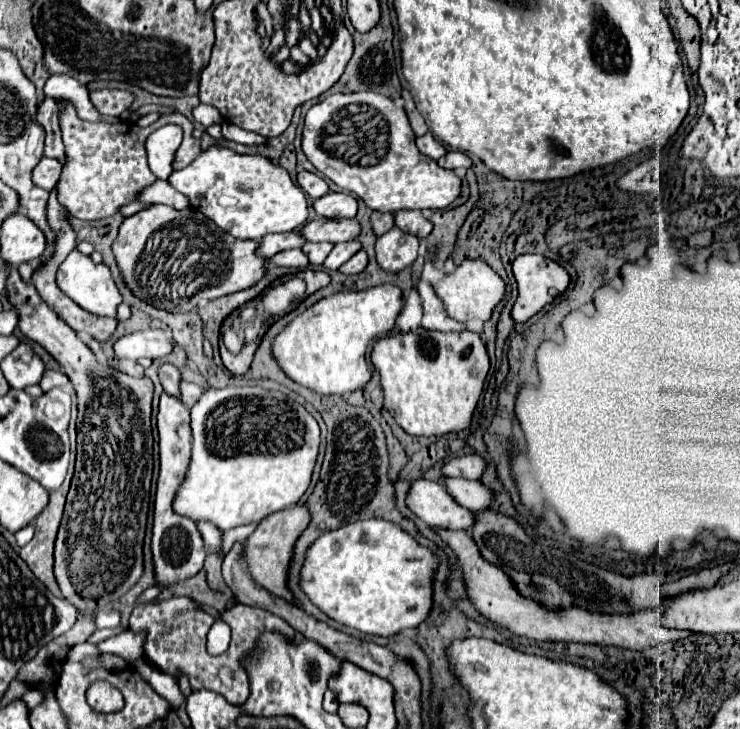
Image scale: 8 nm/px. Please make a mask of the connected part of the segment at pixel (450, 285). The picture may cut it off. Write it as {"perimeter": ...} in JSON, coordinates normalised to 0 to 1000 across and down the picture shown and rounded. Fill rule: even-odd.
{"perimeter":[[[631,354],[623,362],[618,362],[612,373],[601,376],[599,384],[588,387],[585,398],[596,409],[607,436],[620,439],[620,442],[634,442],[634,439],[655,442],[655,439],[661,439],[669,417],[680,409],[682,387],[674,381],[674,376],[658,359]]]}

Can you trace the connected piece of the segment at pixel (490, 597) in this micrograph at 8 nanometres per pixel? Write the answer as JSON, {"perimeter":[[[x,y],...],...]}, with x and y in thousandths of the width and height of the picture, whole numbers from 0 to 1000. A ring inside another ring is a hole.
{"perimeter":[[[582,724],[588,733],[604,743],[604,749],[615,757],[631,820],[636,823],[639,834],[661,848],[664,853],[672,853],[682,861],[688,861],[693,870],[718,875],[718,878],[753,878],[753,881],[791,881],[791,883],[809,883],[809,886],[831,886],[839,892],[872,892],[882,889],[888,883],[909,881],[931,875],[942,867],[931,864],[915,864],[915,861],[899,861],[893,850],[888,850],[885,837],[872,837],[850,845],[818,845],[804,840],[791,840],[785,834],[769,834],[758,840],[742,840],[739,834],[731,834],[728,829],[720,829],[720,823],[709,823],[693,801],[688,801],[688,793],[674,779],[661,776],[655,768],[650,768],[650,760],[645,757],[645,749],[639,746],[636,735],[628,727],[607,727],[607,724]]]}

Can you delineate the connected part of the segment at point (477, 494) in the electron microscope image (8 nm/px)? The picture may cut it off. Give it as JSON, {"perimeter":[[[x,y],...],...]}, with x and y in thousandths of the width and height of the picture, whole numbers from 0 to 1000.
{"perimeter":[[[599,656],[599,667],[607,675],[607,680],[612,686],[618,686],[618,691],[623,691],[631,700],[655,700],[664,691],[666,678],[650,667],[642,658],[628,658],[628,656]]]}

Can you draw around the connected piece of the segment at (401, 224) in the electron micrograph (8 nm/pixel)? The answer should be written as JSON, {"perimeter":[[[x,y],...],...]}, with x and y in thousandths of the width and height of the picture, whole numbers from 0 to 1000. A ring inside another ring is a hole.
{"perimeter":[[[539,288],[531,294],[534,310],[542,313],[550,321],[558,321],[564,326],[574,326],[582,321],[582,305],[569,296],[569,288]]]}

